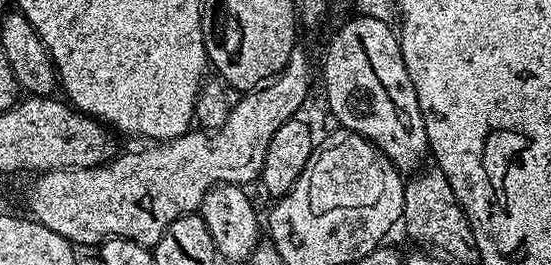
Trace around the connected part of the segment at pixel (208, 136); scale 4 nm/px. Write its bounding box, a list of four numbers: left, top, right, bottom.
[27,49,312,249]

